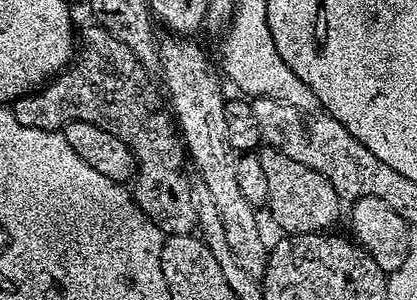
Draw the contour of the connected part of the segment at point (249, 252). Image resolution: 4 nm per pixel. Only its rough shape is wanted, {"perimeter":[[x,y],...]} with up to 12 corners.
{"perimeter":[[163,39],[160,76],[184,151],[237,265],[268,244],[236,179],[223,77],[193,39]]}

